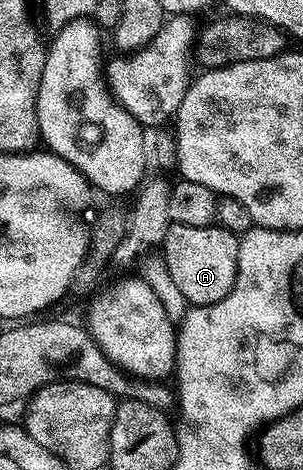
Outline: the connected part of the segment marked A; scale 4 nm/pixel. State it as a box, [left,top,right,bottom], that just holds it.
[160,224,239,307]

